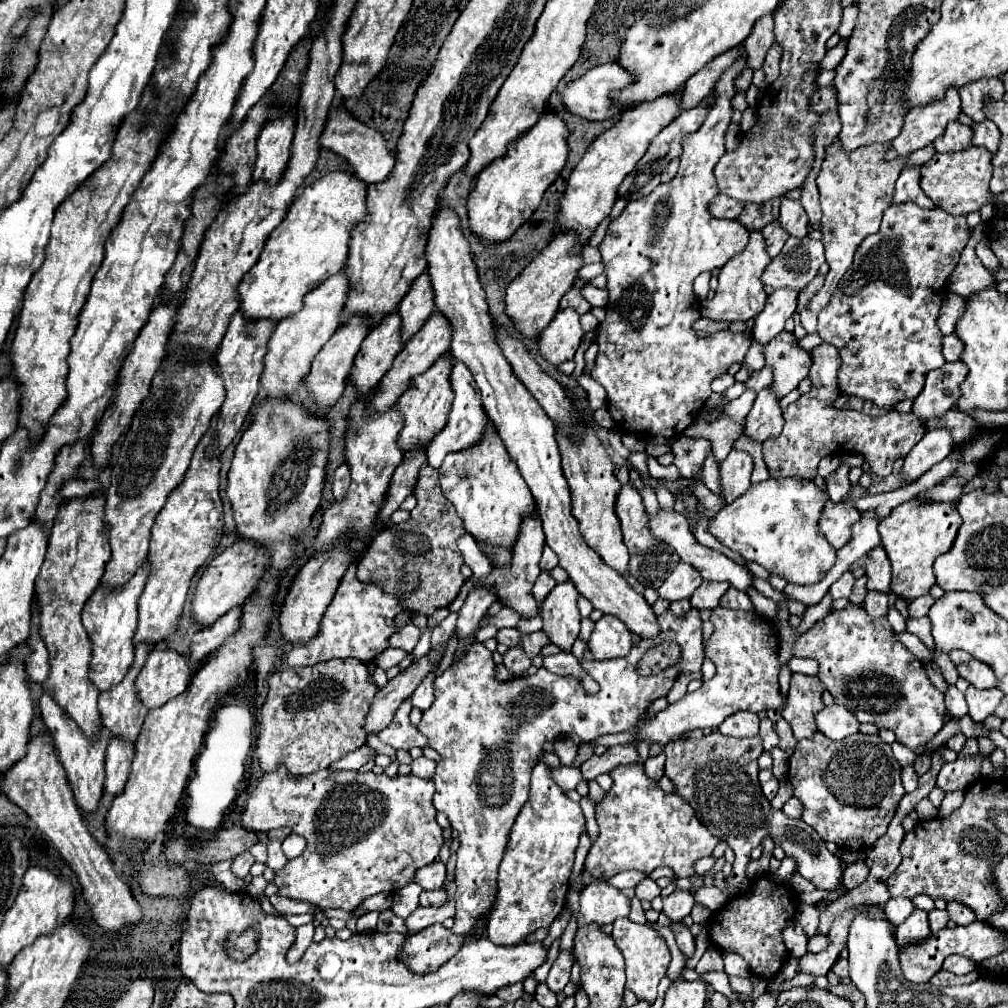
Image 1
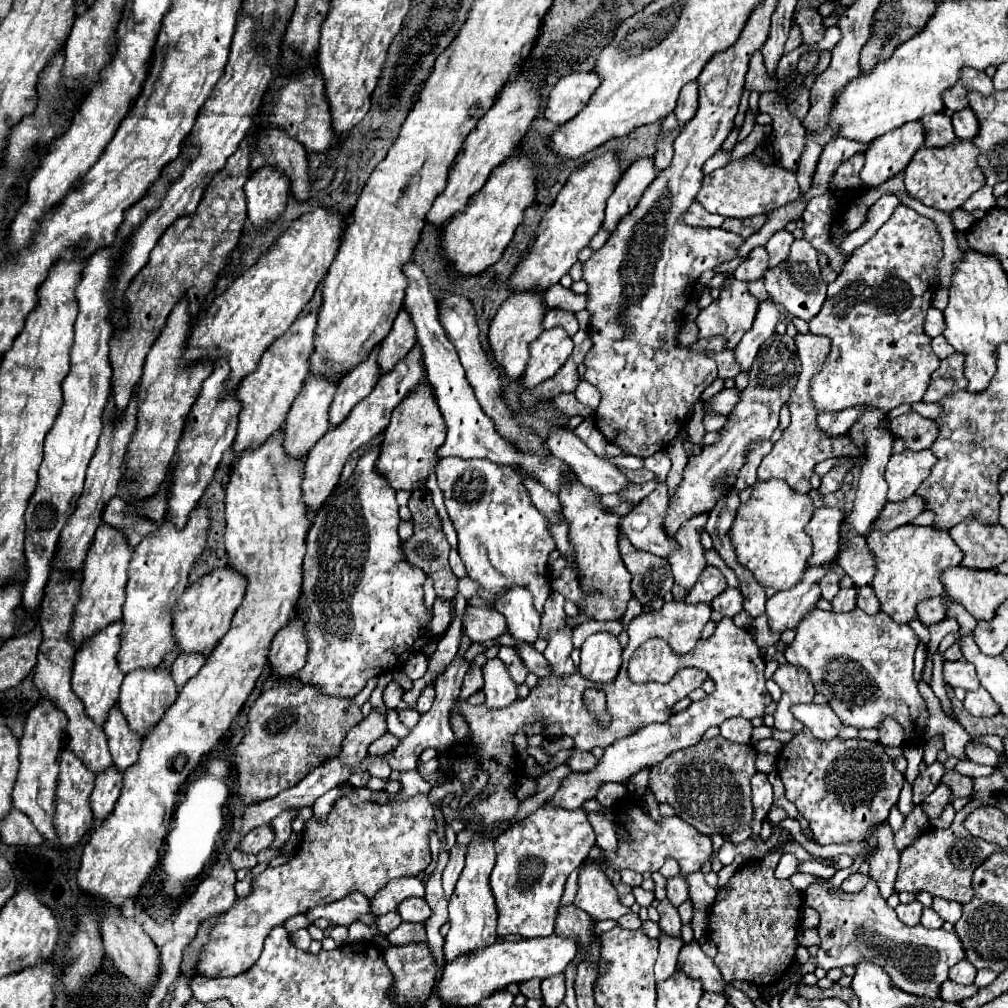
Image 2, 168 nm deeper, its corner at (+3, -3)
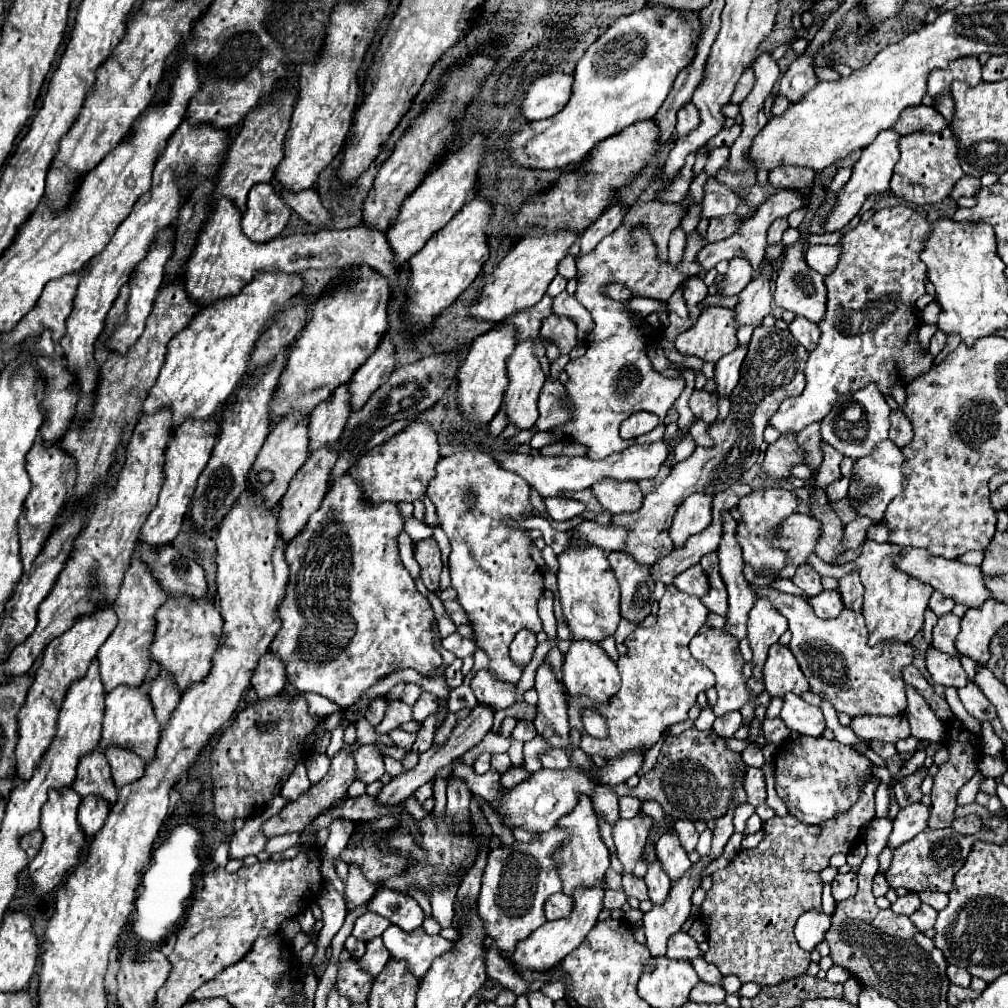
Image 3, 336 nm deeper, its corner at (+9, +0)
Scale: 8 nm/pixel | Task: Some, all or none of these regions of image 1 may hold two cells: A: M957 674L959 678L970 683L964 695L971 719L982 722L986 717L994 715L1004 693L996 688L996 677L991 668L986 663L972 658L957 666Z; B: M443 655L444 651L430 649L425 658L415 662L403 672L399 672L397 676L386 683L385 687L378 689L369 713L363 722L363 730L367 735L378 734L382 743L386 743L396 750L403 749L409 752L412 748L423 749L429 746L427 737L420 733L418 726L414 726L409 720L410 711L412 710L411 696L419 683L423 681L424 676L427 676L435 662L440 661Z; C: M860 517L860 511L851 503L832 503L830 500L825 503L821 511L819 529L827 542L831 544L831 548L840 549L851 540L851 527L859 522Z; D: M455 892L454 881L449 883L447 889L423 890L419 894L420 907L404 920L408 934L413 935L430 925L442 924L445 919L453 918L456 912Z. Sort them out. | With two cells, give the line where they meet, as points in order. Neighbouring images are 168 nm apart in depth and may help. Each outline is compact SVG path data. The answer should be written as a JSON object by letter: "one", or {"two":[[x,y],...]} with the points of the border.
{"A":{"two":[[970,685],[972,684],[980,689],[995,688]]},"B":{"two":[[410,697],[396,709],[390,722],[378,734]]},"C":"one","D":{"two":[[444,889],[446,900],[441,905],[420,907]]}}

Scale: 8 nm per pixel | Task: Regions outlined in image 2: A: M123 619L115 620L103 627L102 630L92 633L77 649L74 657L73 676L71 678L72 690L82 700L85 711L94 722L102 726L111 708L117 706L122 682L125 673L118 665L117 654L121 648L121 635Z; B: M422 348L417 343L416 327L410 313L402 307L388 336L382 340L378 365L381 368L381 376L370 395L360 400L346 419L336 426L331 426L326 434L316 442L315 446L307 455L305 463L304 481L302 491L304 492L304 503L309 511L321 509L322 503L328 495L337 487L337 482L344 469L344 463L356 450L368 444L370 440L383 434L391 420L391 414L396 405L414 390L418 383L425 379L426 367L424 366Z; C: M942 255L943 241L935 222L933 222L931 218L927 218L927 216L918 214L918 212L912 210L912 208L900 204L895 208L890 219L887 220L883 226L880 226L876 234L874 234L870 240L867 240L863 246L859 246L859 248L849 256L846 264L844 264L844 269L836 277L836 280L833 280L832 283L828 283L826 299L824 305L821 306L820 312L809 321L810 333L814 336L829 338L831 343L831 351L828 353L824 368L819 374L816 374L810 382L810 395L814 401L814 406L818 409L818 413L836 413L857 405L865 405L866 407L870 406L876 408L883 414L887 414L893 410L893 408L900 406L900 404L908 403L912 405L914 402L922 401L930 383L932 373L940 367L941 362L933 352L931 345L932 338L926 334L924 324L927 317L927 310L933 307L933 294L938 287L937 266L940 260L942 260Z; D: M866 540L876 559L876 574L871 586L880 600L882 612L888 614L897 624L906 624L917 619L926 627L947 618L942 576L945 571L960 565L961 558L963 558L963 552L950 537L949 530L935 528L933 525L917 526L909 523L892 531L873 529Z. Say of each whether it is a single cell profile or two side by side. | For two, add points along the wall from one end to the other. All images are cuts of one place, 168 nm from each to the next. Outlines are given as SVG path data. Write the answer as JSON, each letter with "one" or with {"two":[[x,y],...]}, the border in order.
{"A":"one","B":{"two":[[416,342],[391,369],[381,374]]},"C":"one","D":{"two":[[943,595],[927,597],[921,601],[915,607],[917,618]]}}

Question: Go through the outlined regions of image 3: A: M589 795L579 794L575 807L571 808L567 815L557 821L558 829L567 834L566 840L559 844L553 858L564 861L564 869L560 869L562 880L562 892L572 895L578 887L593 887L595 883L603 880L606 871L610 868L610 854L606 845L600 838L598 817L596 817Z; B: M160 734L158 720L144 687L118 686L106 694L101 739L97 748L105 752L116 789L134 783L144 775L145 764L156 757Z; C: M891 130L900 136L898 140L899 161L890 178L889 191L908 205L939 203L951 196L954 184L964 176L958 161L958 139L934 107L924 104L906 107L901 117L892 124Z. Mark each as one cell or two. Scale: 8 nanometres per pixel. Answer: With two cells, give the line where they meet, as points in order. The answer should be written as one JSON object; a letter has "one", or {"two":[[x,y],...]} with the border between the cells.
{"A":"one","B":{"two":[[105,751],[108,746],[120,746],[131,750],[144,764]]},"C":{"two":[[948,126],[937,132],[914,130],[900,136]]}}

